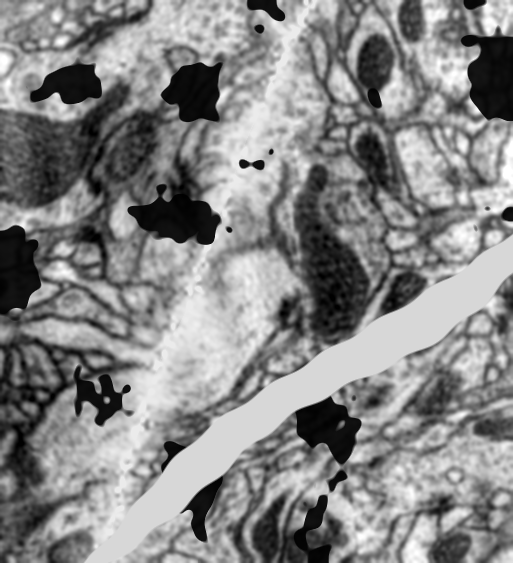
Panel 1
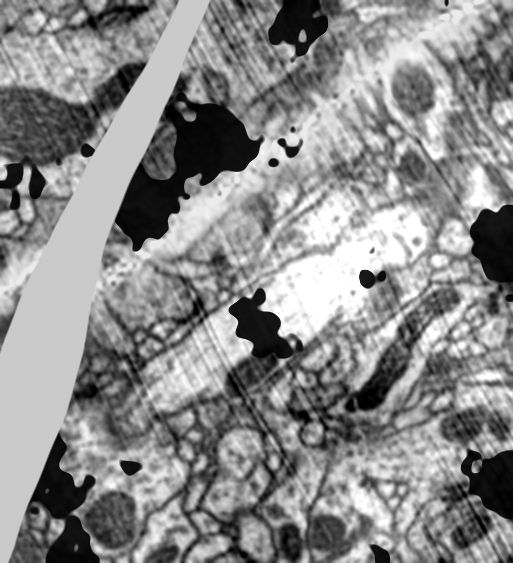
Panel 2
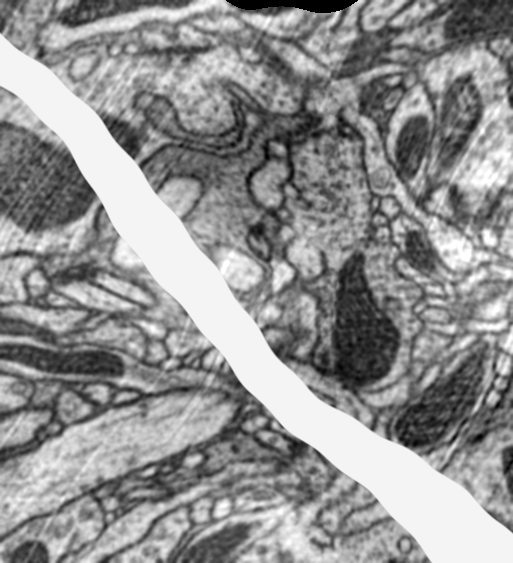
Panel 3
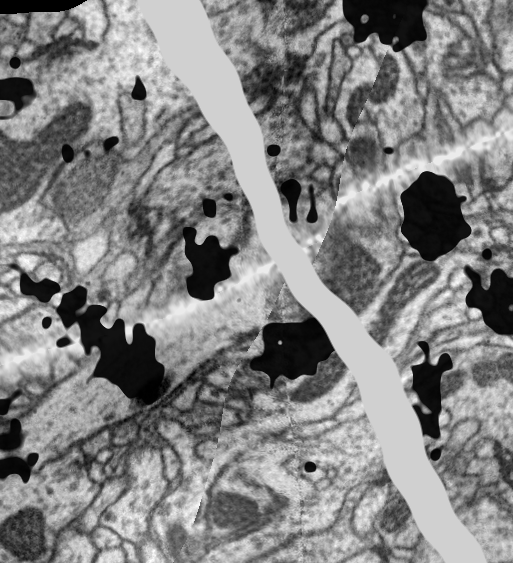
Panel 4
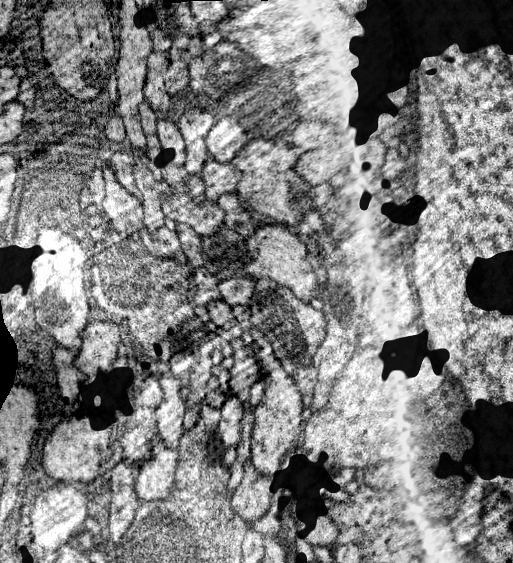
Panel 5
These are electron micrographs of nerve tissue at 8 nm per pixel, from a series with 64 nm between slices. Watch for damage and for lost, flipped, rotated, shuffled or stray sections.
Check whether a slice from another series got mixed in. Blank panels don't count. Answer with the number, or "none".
5

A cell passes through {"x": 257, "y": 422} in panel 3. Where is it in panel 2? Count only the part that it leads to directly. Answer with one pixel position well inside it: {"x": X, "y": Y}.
{"x": 281, "y": 394}

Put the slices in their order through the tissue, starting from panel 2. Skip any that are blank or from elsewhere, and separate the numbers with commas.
2, 4, 1, 3

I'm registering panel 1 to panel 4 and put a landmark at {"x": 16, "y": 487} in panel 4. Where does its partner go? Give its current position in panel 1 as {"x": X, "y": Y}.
{"x": 62, "y": 508}

